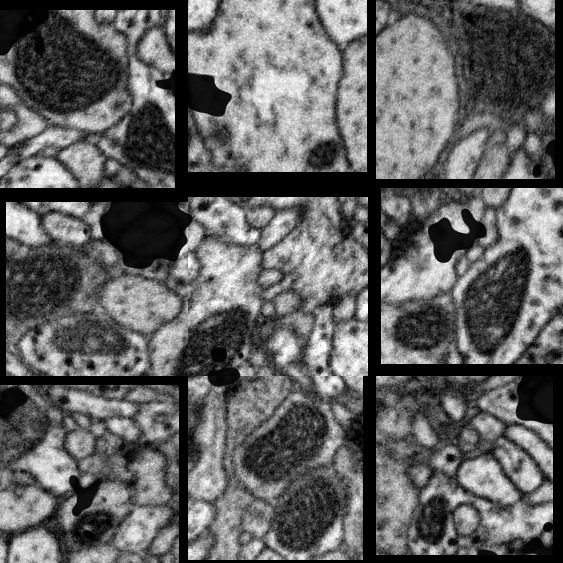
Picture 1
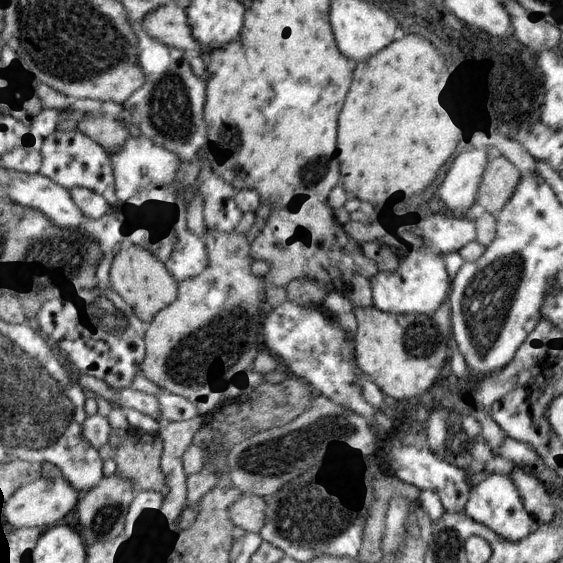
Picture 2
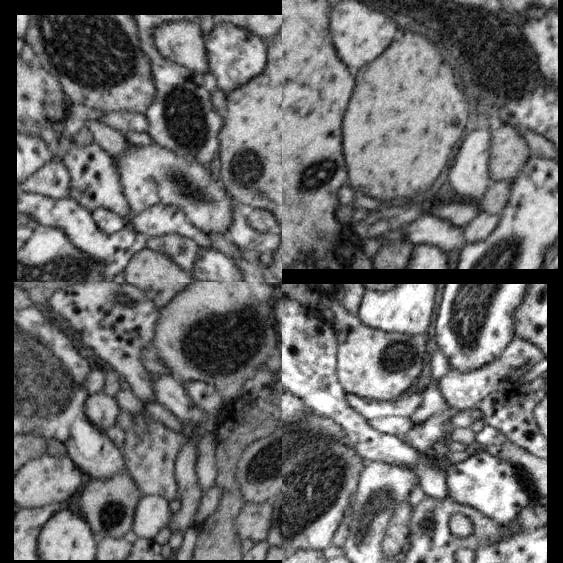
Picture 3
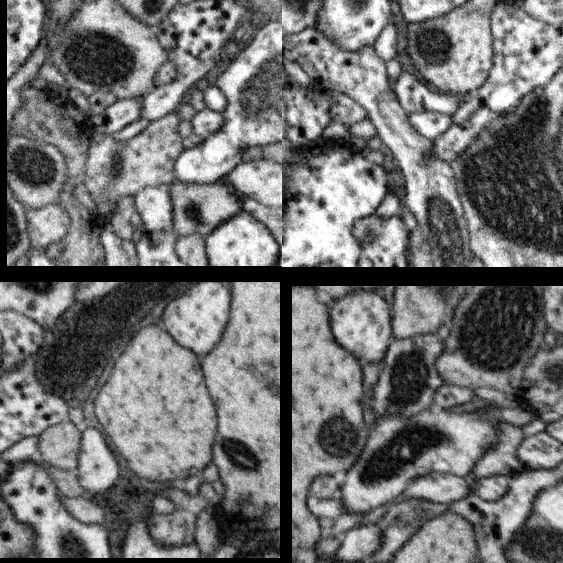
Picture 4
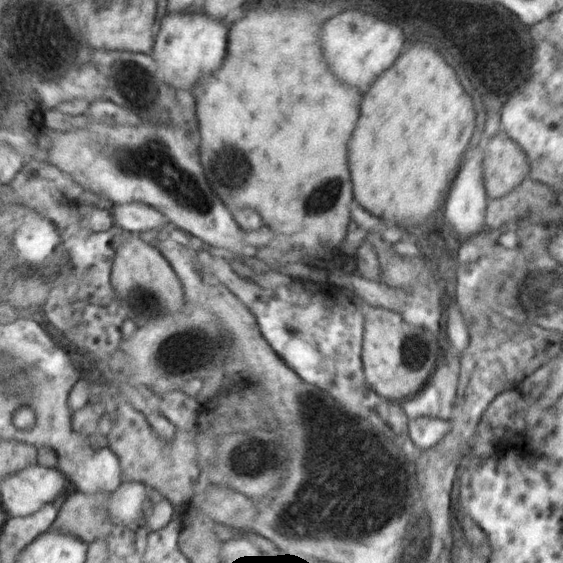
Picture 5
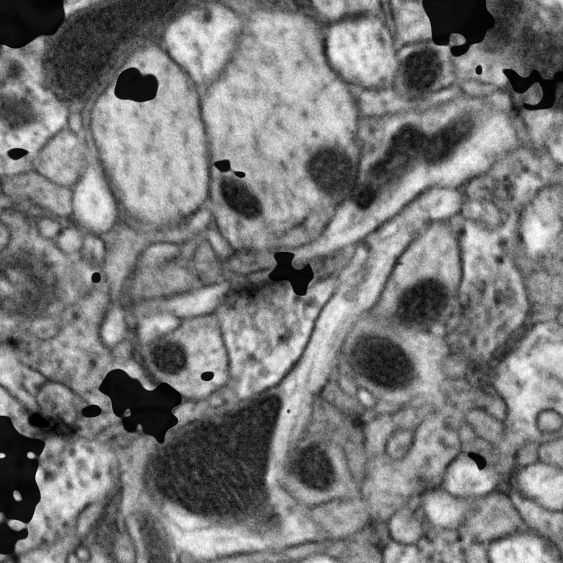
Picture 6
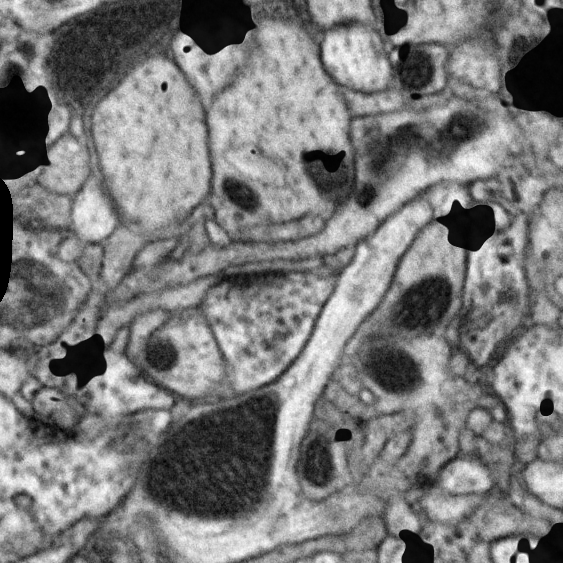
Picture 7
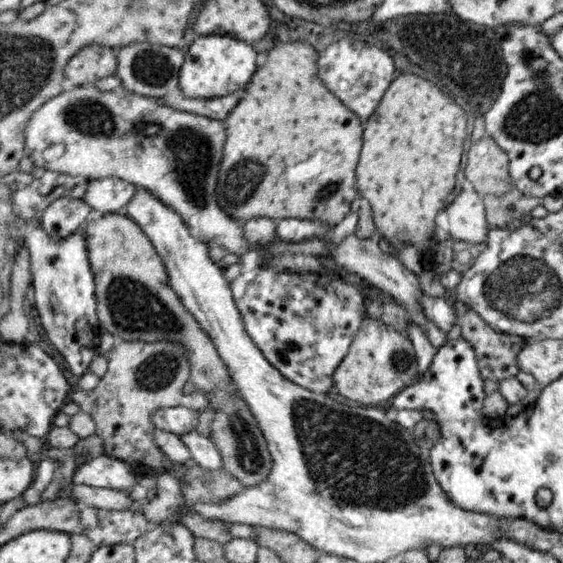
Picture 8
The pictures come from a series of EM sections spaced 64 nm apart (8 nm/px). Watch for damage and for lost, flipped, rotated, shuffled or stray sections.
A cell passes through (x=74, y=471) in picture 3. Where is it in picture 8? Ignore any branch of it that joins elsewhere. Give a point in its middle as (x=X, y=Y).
(x=3, y=478)

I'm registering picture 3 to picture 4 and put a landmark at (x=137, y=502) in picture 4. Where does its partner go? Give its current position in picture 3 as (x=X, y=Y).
(x=430, y=223)

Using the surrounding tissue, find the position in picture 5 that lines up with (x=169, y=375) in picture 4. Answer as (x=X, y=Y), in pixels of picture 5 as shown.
(x=396, y=97)

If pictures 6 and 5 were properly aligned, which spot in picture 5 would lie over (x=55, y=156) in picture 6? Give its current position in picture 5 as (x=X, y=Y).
(x=507, y=162)

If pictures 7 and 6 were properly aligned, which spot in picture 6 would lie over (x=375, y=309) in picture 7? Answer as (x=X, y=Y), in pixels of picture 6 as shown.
(x=371, y=308)

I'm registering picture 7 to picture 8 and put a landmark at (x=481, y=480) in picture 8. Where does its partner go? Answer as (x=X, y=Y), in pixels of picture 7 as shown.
(x=87, y=486)

